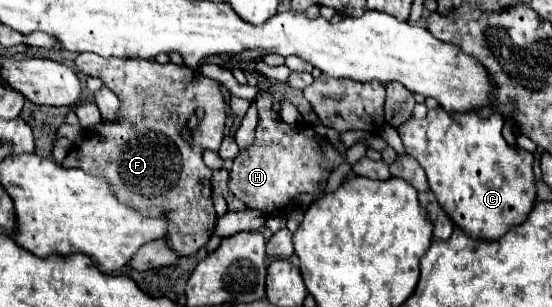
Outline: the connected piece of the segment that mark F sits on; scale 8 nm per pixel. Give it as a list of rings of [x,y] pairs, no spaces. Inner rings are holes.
[[[81,52],[75,58],[75,68],[87,76],[97,76],[121,98],[117,122],[101,122],[95,128],[83,130],[83,142],[73,146],[63,160],[67,168],[81,168],[93,176],[105,176],[123,204],[143,212],[159,214],[171,220],[167,244],[181,256],[195,254],[213,234],[217,212],[211,202],[211,170],[203,158],[189,158],[189,148],[203,154],[203,150],[219,150],[225,130],[227,102],[221,94],[221,84],[191,72],[187,66],[157,64],[143,58],[103,58],[93,52]],[[197,108],[205,110],[193,140],[181,136],[187,118]]]

